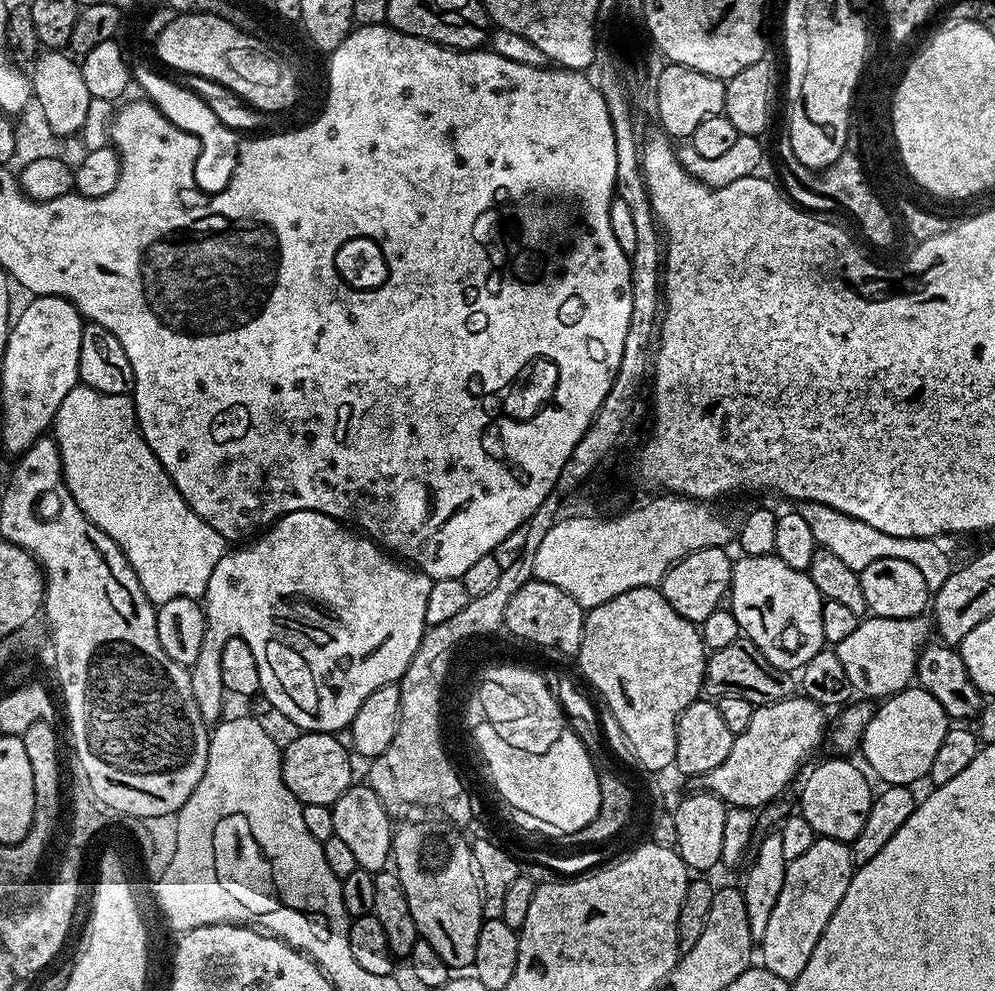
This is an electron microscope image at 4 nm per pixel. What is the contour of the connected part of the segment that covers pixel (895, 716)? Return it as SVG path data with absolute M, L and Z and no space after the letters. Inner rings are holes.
M909 686L902 692L896 692L881 704L884 705L873 711L864 731L863 763L869 769L872 767L884 779L885 785L915 785L915 780L923 781L930 766L934 766L934 757L938 755L942 738L946 738L950 727L948 714L933 694L919 686Z

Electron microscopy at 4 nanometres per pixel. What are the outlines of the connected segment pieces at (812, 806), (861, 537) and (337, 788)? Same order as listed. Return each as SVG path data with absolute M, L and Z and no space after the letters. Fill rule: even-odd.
M848 758L836 759L840 760L822 761L805 778L804 785L800 788L798 812L806 818L806 822L810 822L817 837L851 842L858 838L858 834L862 834L862 826L870 815L874 788L868 785L868 780L864 777L865 769L859 763L851 764L848 761L851 759Z
M803 501L798 511L806 518L810 530L814 530L817 545L830 554L834 554L841 562L846 562L850 570L861 572L870 566L870 562L878 562L878 558L902 558L902 562L910 562L910 566L918 566L922 578L926 578L929 593L934 594L950 578L954 571L954 563L948 557L941 541L936 538L898 538L894 534L882 534L882 530L874 530L874 526L866 526L856 518L850 518L830 506L822 506L818 502Z
M301 731L282 748L280 769L284 785L290 794L305 804L335 804L347 788L354 783L352 777L352 760L349 749L339 744L337 737L330 732ZM352 759L352 760L351 760Z

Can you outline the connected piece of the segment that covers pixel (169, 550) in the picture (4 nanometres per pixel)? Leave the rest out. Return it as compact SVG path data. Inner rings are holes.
M77 384L74 390L70 390L70 394L66 394L66 398L62 398L62 406L58 410L54 421L54 439L59 444L60 455L65 461L80 460L80 484L74 482L68 484L74 502L78 502L82 514L86 514L86 518L90 518L90 522L94 522L94 526L102 529L120 547L122 554L130 562L130 566L134 570L134 574L138 578L148 601L154 606L170 602L170 598L190 598L199 601L210 582L210 574L214 574L214 566L218 566L218 562L225 554L226 541L222 534L218 534L218 530L214 530L214 526L210 526L202 518L198 518L198 514L194 514L194 510L188 507L187 502L182 498L182 494L176 489L174 482L158 462L154 450L150 450L150 446L144 441L144 436L140 432L140 423L136 421L136 404L133 402L131 395L102 394L84 384Z

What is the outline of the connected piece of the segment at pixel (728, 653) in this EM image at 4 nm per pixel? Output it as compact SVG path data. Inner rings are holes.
M741 638L730 642L730 646L722 646L722 650L707 653L703 691L712 698L746 698L746 702L753 706L773 704L793 695L794 676L768 661L766 654L762 654L754 642Z

